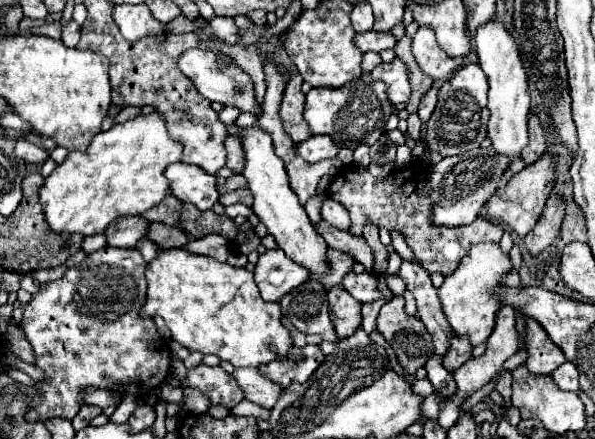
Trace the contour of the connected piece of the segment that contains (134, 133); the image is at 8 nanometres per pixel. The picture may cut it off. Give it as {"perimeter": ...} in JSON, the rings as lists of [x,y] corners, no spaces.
{"perimeter":[[[137,115],[135,119],[129,119],[121,125],[113,125],[105,133],[97,133],[93,141],[89,143],[85,153],[73,151],[67,155],[67,159],[53,169],[49,177],[45,177],[43,185],[39,187],[39,199],[43,205],[45,221],[55,233],[81,233],[97,235],[107,229],[109,223],[117,221],[119,217],[127,215],[141,215],[167,195],[169,181],[165,179],[163,171],[167,165],[179,161],[181,157],[181,143],[173,141],[165,129],[165,121],[157,115]]]}

